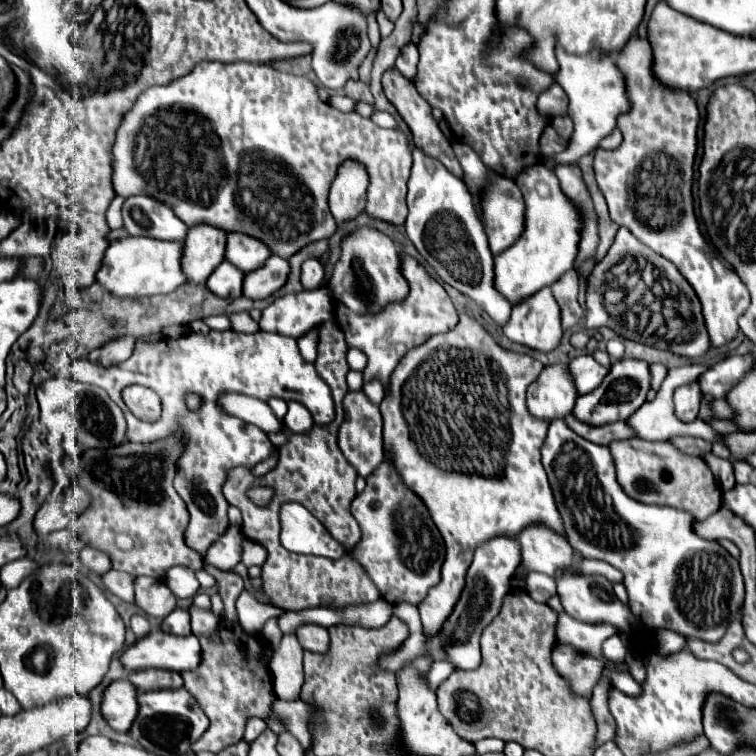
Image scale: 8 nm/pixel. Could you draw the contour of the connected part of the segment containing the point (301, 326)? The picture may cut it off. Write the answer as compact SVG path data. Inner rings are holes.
M326 288L287 294L261 312L259 328L299 338L334 315L333 298Z

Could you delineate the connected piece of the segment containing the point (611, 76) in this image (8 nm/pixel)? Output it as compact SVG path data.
M557 44L555 56L559 62L559 72L555 74L555 80L561 84L561 88L569 96L569 108L573 114L571 118L575 122L575 132L569 140L569 148L547 160L549 168L555 168L555 164L573 164L581 156L589 154L593 148L599 146L599 142L605 136L613 132L617 118L631 110L631 102L627 98L627 88L625 88L625 76L621 74L613 54L591 50L587 56L573 56L573 54L569 56Z

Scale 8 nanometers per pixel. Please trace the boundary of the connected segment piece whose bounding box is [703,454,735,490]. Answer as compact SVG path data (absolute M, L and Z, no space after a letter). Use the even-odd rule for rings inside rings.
M707 454L703 456L705 464L709 466L709 470L713 472L713 476L717 478L717 482L721 484L723 490L731 490L735 486L735 478L733 478L733 468L731 468L731 462L729 460L723 460L723 458L717 458L713 454Z

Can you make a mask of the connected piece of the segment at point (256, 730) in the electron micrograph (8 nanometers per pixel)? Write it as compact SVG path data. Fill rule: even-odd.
M251 718L251 720L247 722L247 730L245 730L243 740L245 740L247 744L251 744L263 730L265 730L265 722L259 720L259 718Z

